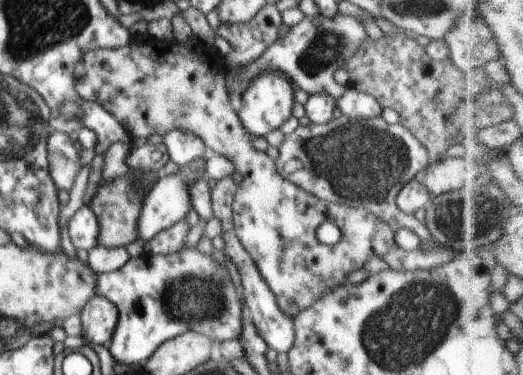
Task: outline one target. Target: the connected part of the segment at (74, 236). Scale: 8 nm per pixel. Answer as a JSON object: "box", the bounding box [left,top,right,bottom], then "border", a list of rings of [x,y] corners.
{"box":[69,203,99,251],"border":[[[85,203],[69,221],[69,237],[76,249],[91,251],[97,246],[99,221],[88,203]]]}

